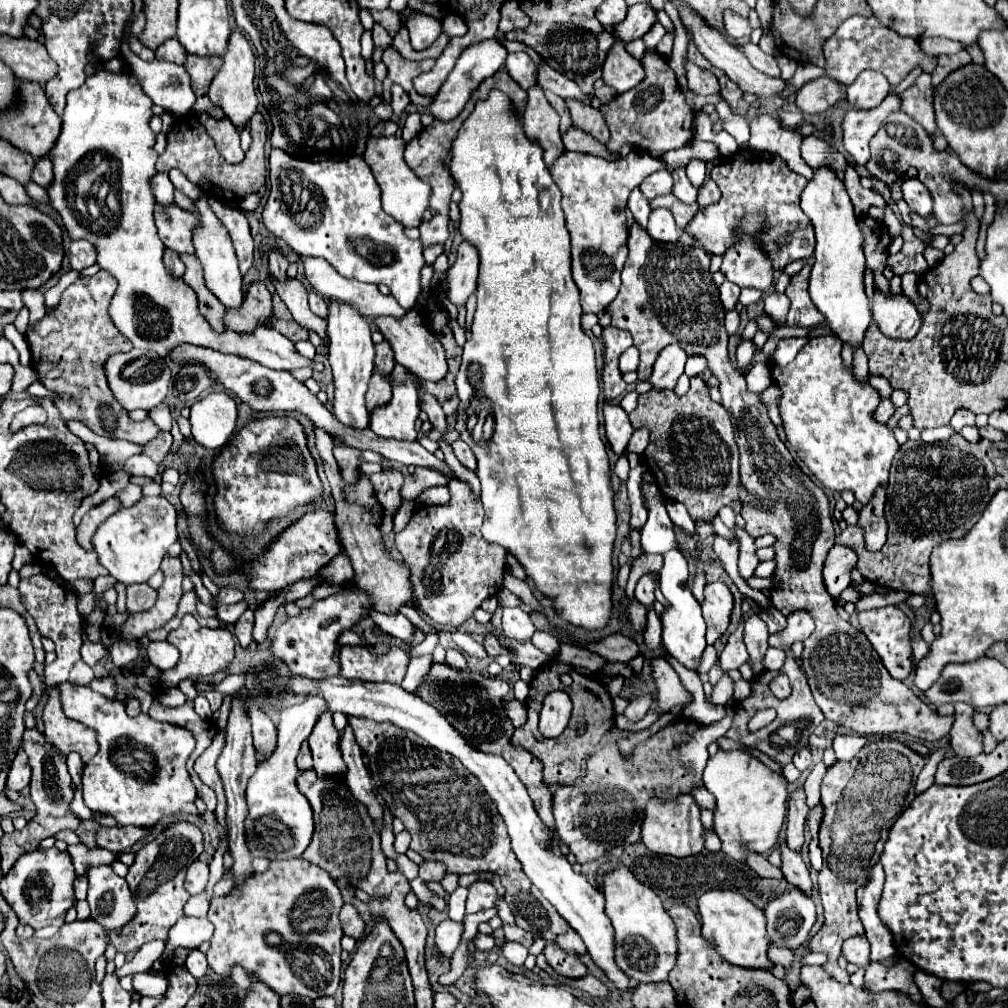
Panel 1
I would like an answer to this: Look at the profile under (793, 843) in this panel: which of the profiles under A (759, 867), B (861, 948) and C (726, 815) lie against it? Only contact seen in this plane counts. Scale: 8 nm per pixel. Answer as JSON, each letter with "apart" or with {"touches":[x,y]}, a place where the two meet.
{"A":"apart","B":"apart","C":{"touches":[787,811]}}

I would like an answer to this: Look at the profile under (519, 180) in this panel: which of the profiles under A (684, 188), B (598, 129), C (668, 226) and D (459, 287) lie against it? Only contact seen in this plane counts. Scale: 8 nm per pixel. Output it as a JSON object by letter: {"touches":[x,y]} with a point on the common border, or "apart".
{"A":"apart","B":"apart","C":"apart","D":{"touches":[478,263]}}

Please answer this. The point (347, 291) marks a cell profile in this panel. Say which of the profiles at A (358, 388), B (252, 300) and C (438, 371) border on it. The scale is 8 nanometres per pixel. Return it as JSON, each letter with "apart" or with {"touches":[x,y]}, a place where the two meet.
{"A":{"touches":[350,306]},"B":"apart","C":{"touches":[393,316]}}

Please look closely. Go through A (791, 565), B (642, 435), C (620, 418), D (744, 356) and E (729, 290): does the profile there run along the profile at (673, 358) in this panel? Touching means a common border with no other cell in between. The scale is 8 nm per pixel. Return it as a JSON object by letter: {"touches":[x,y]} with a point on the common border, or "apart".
{"A":{"touches":[660,352]},"B":"apart","C":"apart","D":"apart","E":"apart"}

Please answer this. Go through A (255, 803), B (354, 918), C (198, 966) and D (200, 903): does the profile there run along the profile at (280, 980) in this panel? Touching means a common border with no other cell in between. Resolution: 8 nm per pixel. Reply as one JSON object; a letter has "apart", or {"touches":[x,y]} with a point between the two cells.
{"A":{"touches":[286,858]},"B":{"touches":[340,919]},"C":{"touches":[207,962]},"D":{"touches":[209,908]}}

